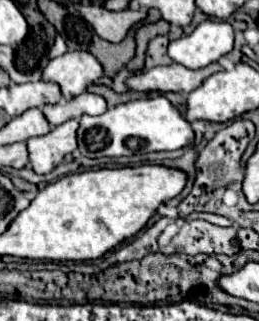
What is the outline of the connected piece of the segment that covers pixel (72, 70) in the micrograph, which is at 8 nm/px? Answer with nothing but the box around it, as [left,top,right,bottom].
[43,51,101,99]

